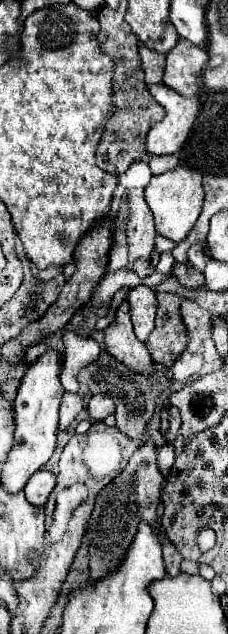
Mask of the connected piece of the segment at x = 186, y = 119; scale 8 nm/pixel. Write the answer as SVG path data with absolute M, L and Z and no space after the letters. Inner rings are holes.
M162 84L148 86L154 100L166 110L162 122L154 124L146 136L146 150L148 154L174 154L188 138L192 124L198 114L198 98L196 96L182 96L172 88Z

